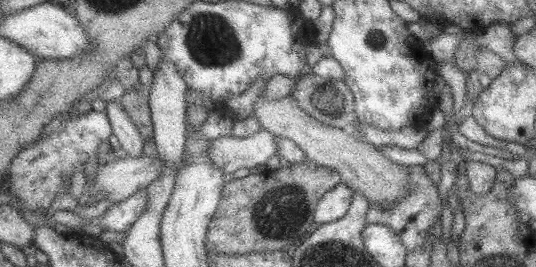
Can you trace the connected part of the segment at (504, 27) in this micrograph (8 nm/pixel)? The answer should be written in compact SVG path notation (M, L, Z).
M495 22L487 26L487 32L477 36L478 51L489 48L493 50L503 61L507 63L519 63L512 50L515 34L511 24L507 22Z

